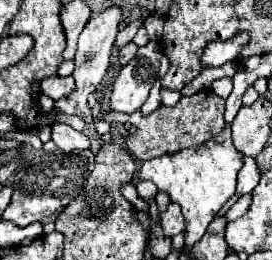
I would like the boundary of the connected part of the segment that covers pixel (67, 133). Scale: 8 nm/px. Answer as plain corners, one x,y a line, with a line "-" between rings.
53,124
53,142
57,144
59,150
63,152
73,152
73,150
89,150
91,142
83,132
73,130
67,124

